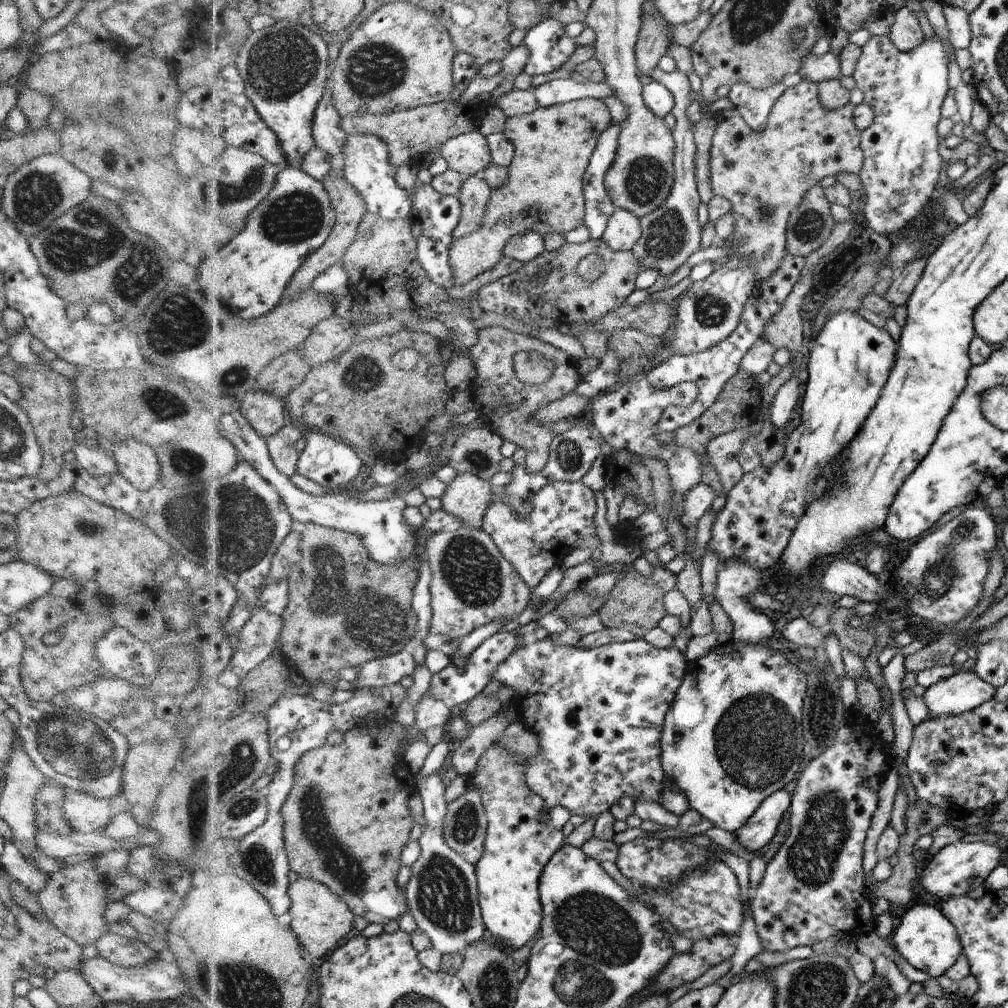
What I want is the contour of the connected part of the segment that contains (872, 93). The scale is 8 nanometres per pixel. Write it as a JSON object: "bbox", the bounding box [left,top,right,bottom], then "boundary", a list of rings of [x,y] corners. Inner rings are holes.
{"bbox":[853,35,948,238],"boundary":[[[872,35],[862,47],[862,54],[853,73],[856,87],[864,94],[864,103],[874,110],[874,122],[862,131],[862,147],[865,160],[859,172],[860,182],[866,194],[864,214],[866,224],[875,233],[893,238],[902,230],[916,222],[916,216],[922,212],[930,200],[934,186],[940,176],[942,158],[938,154],[938,132],[936,124],[940,120],[940,106],[948,94],[948,50],[944,42],[936,35],[926,40],[911,53],[900,52],[889,35]]]}

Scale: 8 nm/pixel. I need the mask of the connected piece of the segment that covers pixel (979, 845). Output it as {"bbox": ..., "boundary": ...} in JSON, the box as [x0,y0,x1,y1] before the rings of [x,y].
{"bbox":[915,841,1002,899],"boundary":[[[958,841],[949,844],[932,856],[919,874],[915,888],[917,890],[922,888],[924,892],[942,899],[952,898],[954,895],[966,895],[970,890],[984,885],[992,870],[1000,864],[1002,854],[1002,850],[995,843]]]}

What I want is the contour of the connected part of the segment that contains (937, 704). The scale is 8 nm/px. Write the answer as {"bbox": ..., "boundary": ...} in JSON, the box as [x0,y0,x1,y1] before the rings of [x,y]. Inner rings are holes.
{"bbox":[922,671,997,720],"boundary":[[[960,671],[926,688],[922,697],[928,708],[927,719],[930,720],[930,718],[952,718],[971,713],[984,702],[994,699],[997,692],[997,687],[980,678],[974,671]]]}

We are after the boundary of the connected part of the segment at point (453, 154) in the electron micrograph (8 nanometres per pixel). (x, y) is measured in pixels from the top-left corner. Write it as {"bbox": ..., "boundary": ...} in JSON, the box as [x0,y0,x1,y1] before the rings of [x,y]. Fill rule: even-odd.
{"bbox":[442,128,491,177],"boundary":[[[478,128],[448,140],[442,155],[464,177],[481,174],[491,164],[490,143]]]}

